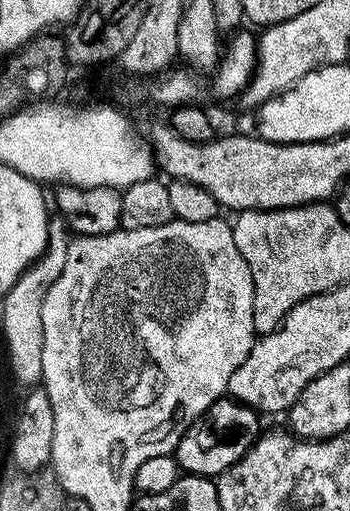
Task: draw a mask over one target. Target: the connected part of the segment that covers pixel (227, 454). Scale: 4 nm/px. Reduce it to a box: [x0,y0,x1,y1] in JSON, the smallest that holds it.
[176,395,260,479]

